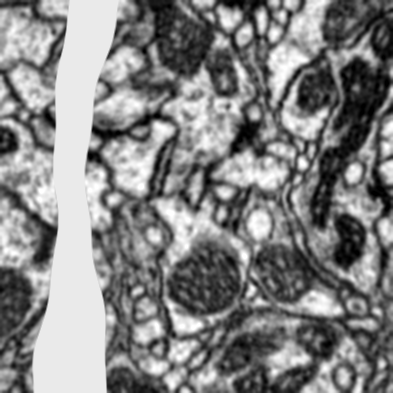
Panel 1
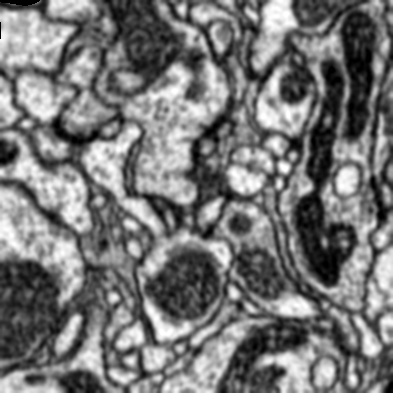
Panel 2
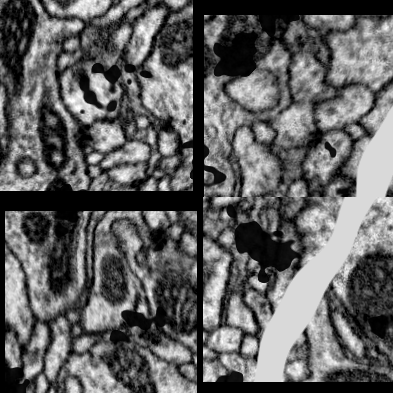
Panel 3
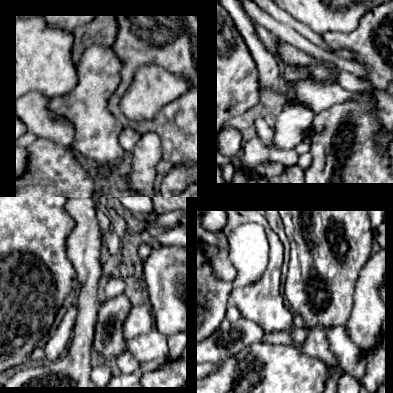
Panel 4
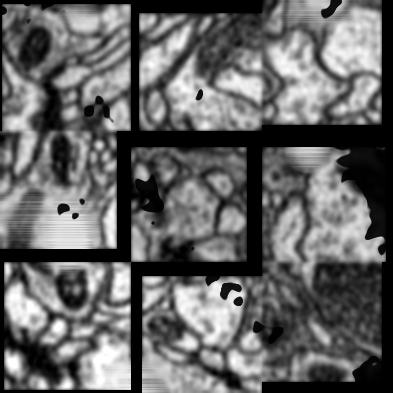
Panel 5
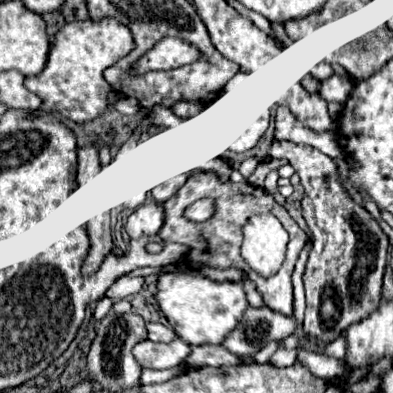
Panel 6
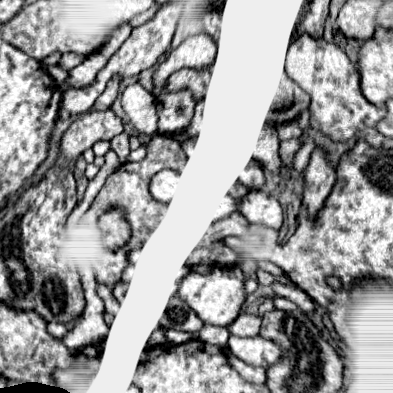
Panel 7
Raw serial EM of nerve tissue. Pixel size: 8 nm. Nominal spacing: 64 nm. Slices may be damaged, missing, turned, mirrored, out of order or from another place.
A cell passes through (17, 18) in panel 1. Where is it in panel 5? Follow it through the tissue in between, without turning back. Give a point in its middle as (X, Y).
(374, 41)

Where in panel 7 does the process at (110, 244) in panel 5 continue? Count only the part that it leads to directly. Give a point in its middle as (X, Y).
(116, 231)

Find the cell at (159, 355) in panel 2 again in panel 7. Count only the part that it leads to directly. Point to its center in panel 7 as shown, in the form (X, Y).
(260, 352)

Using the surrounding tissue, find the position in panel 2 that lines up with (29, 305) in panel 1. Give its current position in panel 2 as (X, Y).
(54, 305)

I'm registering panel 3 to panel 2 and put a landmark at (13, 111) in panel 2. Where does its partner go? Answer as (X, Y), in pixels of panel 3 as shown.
(362, 119)

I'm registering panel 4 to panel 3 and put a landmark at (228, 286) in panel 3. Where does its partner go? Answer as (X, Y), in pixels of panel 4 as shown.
(141, 291)

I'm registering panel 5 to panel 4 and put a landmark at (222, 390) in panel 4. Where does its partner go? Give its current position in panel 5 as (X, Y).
(170, 380)

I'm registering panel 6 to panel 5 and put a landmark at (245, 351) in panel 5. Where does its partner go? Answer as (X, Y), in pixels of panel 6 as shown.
(161, 343)

